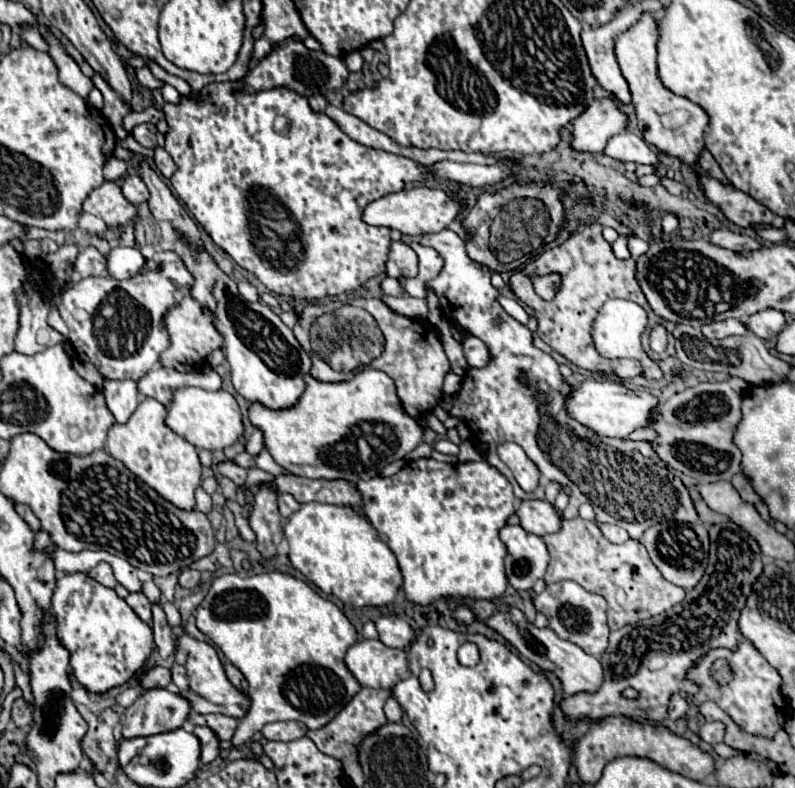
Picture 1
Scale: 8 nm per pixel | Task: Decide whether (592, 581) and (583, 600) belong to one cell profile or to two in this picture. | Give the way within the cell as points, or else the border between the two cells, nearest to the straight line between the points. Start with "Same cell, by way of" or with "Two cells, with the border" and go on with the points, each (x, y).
Two cells, with the border (548, 584), (571, 580), (581, 585), (583, 589), (601, 595), (607, 602), (606, 618), (610, 632)

